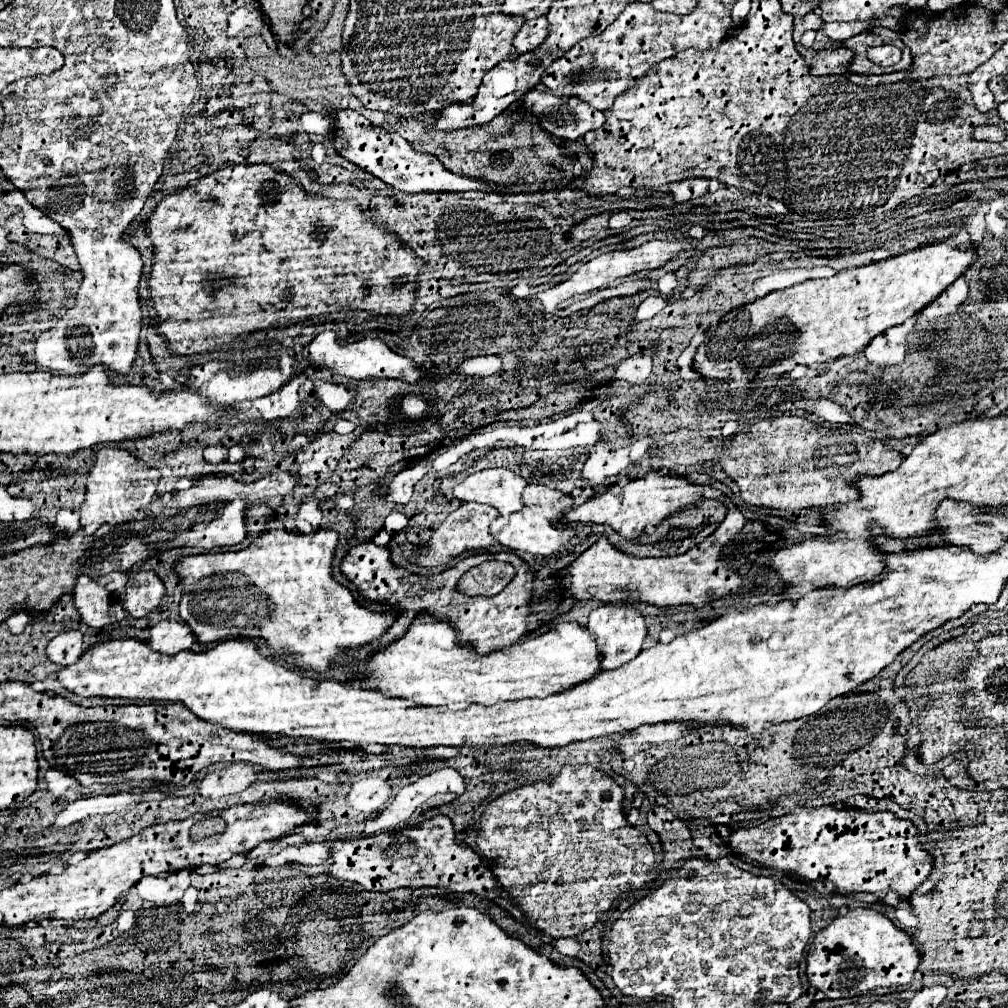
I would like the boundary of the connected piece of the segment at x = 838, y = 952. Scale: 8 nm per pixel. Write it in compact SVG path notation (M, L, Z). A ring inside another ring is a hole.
M856 908L822 930L822 992L826 998L854 998L874 988L908 986L920 964L912 938L872 908Z

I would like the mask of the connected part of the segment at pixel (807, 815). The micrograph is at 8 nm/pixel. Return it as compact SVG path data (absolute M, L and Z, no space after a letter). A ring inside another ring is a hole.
M800 806L788 816L772 818L754 828L734 830L730 846L762 866L832 884L836 890L842 888L842 894L850 894L858 880L866 880L866 888L882 888L882 896L896 892L900 900L908 900L934 868L932 856L916 836L916 826L910 820L896 818L892 812Z

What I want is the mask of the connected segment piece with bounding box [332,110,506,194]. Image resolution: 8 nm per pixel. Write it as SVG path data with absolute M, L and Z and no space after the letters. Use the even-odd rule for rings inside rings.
M336 110L334 112L334 126L332 126L332 142L336 152L350 160L352 164L360 166L362 170L374 174L382 182L390 184L396 190L402 192L466 192L466 190L482 190L482 192L492 192L492 190L506 190L502 186L494 186L488 182L480 182L474 178L458 176L448 172L438 158L430 154L420 154L416 152L402 136L390 134L384 128L372 126L364 116L358 116L354 110Z

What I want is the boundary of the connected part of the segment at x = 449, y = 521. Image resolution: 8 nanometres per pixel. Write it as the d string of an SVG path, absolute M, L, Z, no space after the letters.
M470 502L470 504L462 504L458 510L454 510L452 514L446 516L446 520L440 524L440 528L430 536L430 540L416 548L406 560L410 564L418 564L424 568L436 568L442 564L448 564L452 558L470 552L470 550L480 550L480 548L488 548L494 544L494 538L488 532L490 522L498 516L496 508L490 508L486 504L478 504L478 502Z

